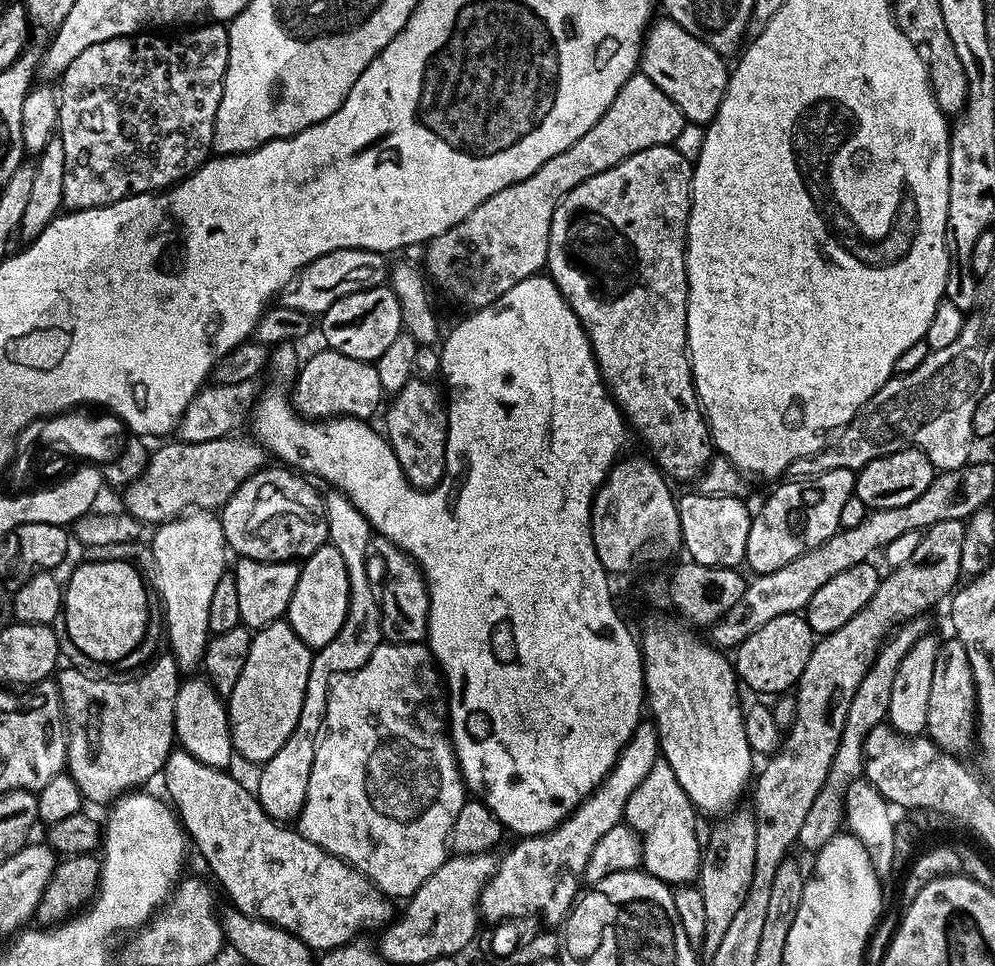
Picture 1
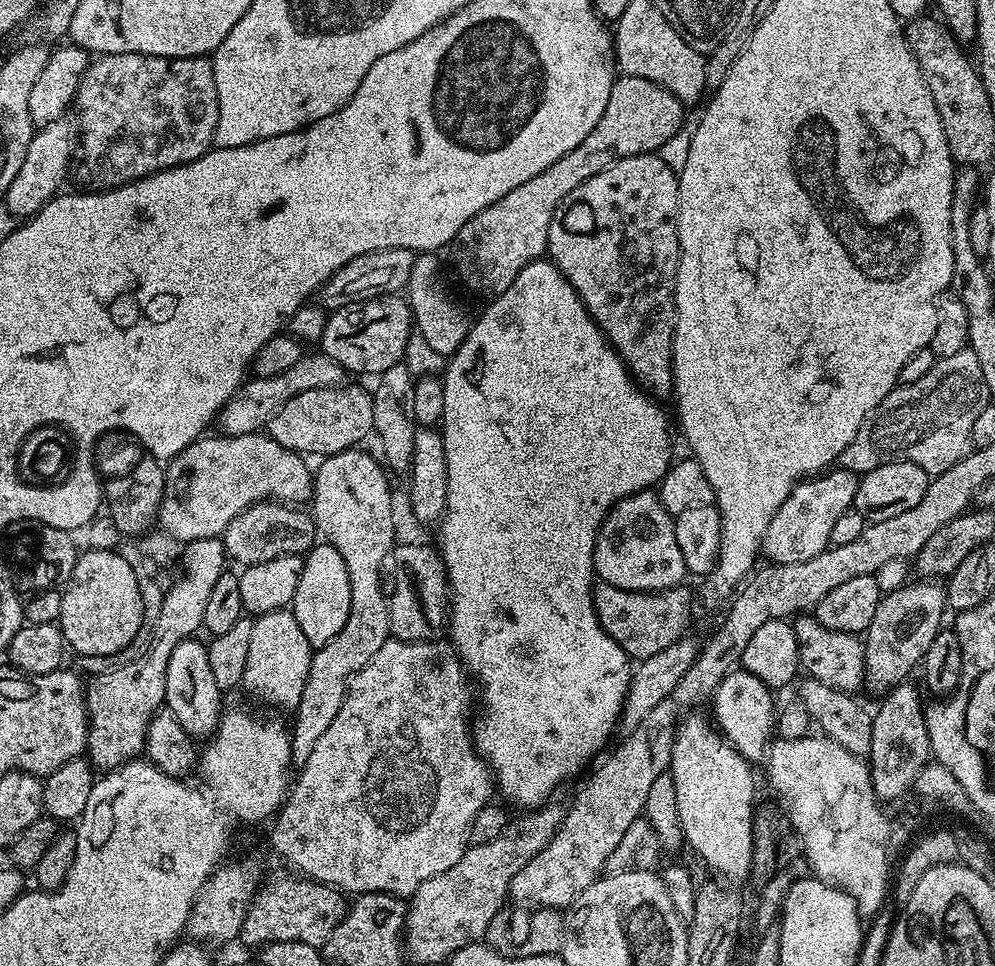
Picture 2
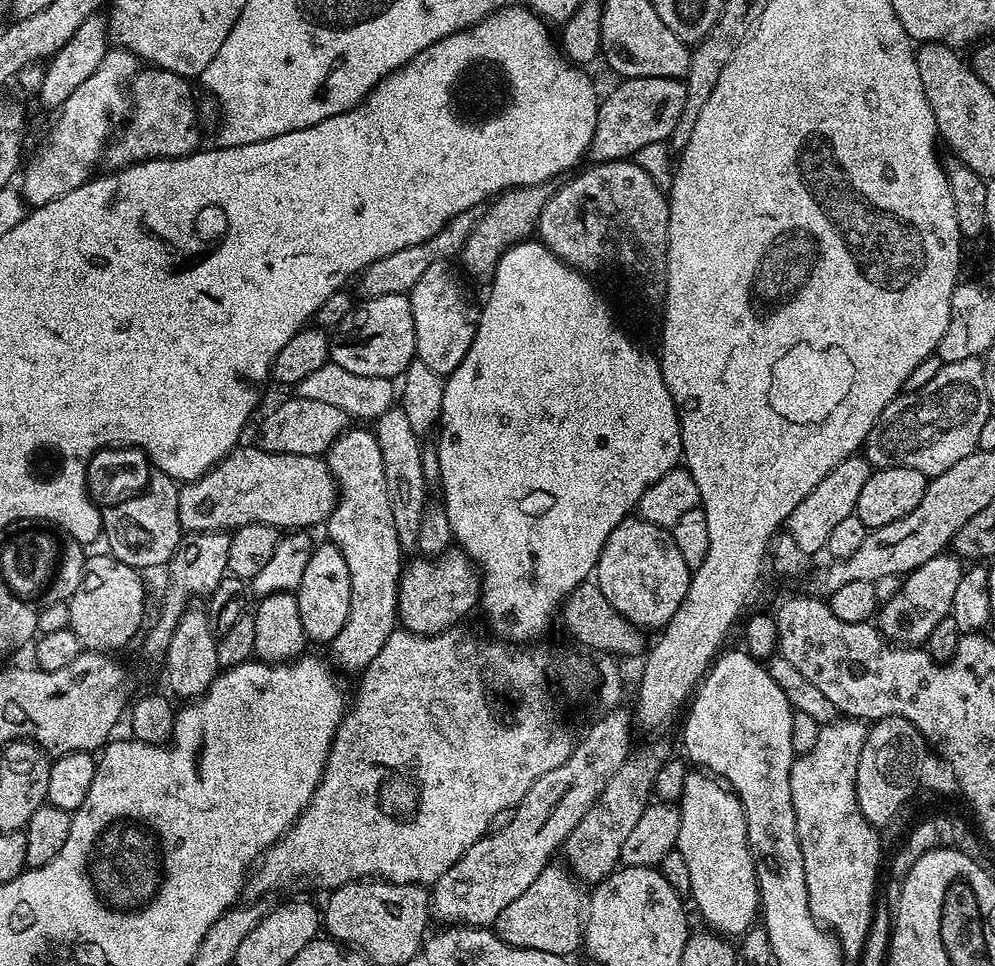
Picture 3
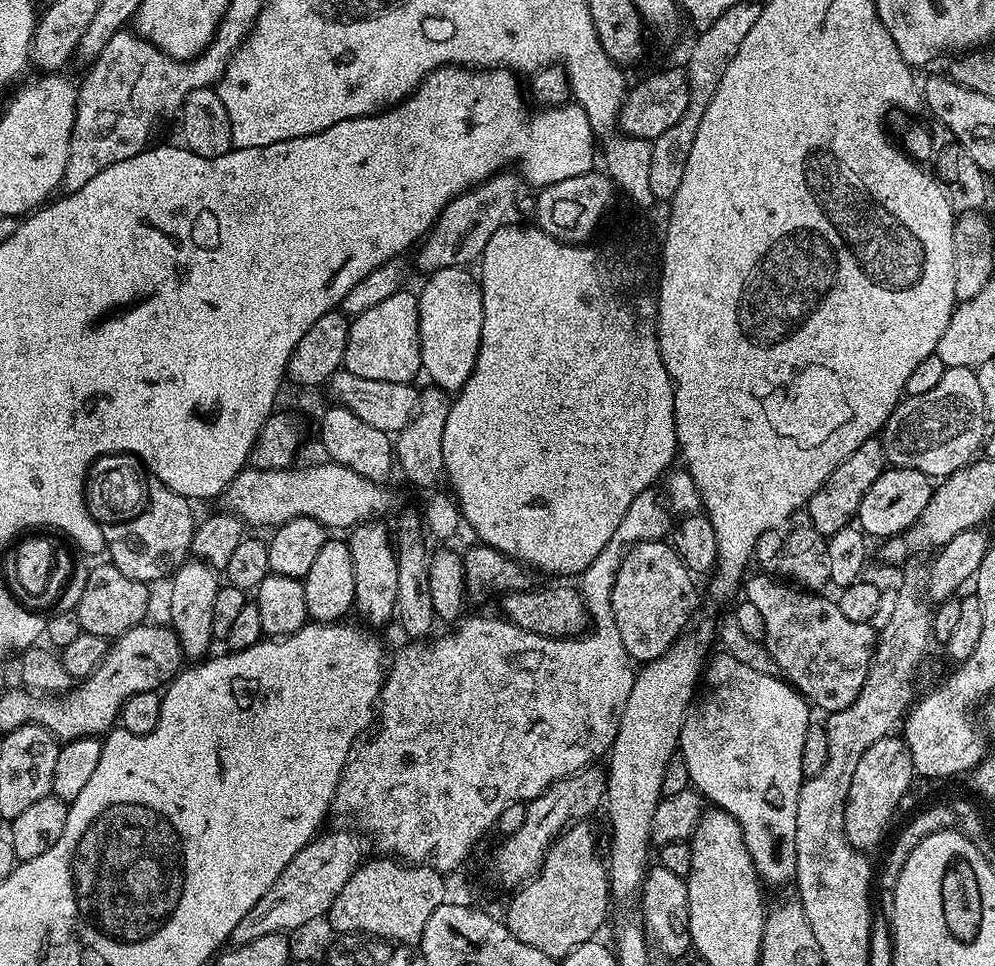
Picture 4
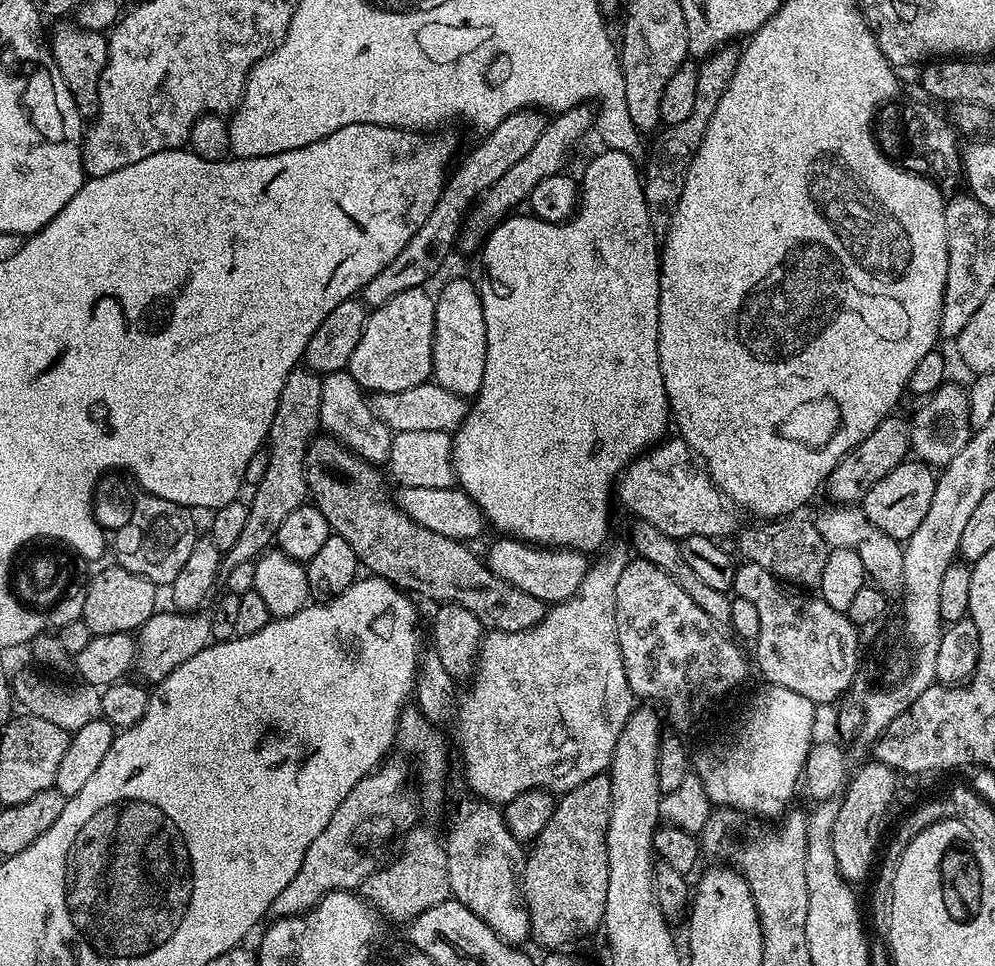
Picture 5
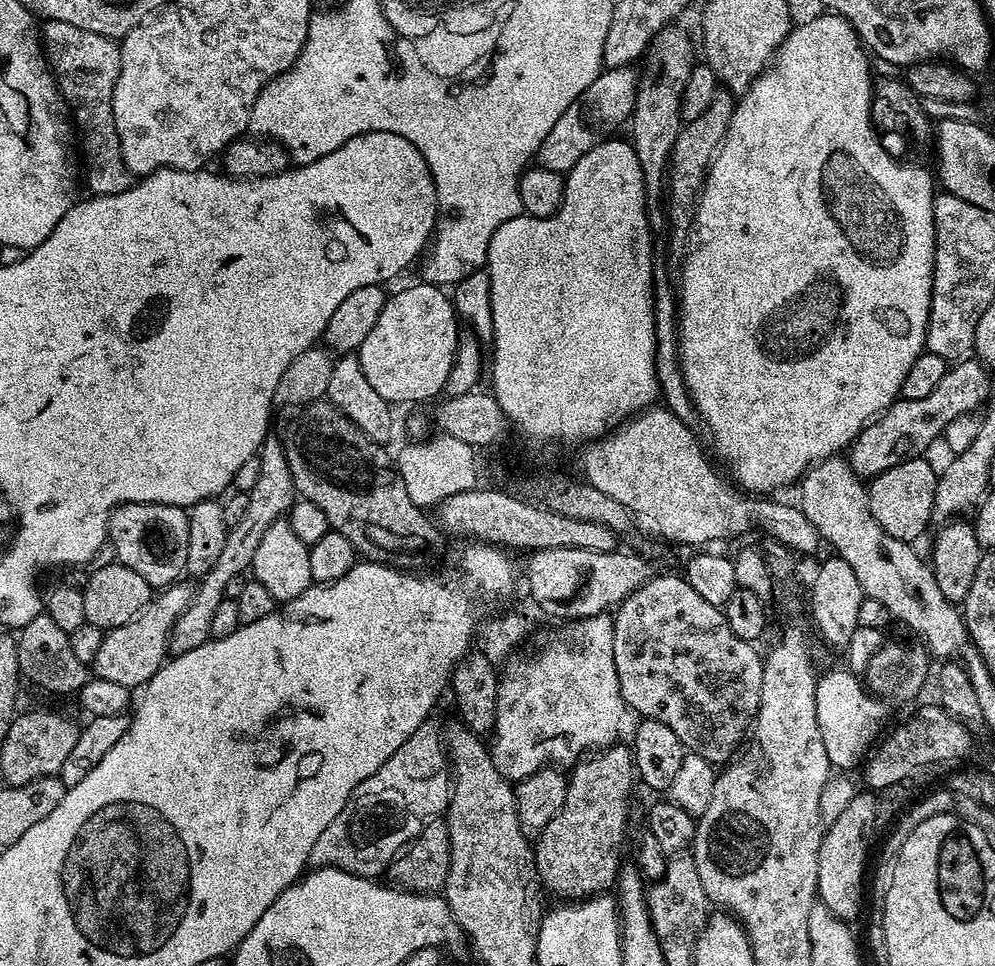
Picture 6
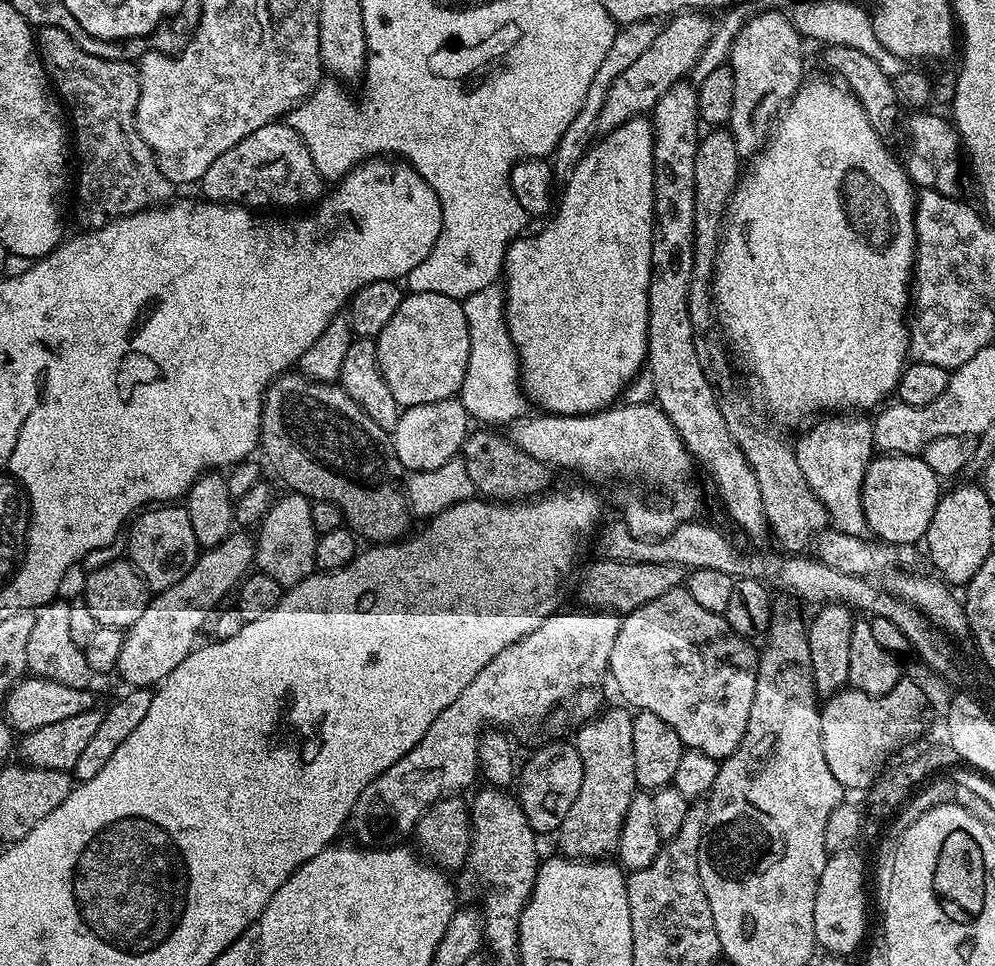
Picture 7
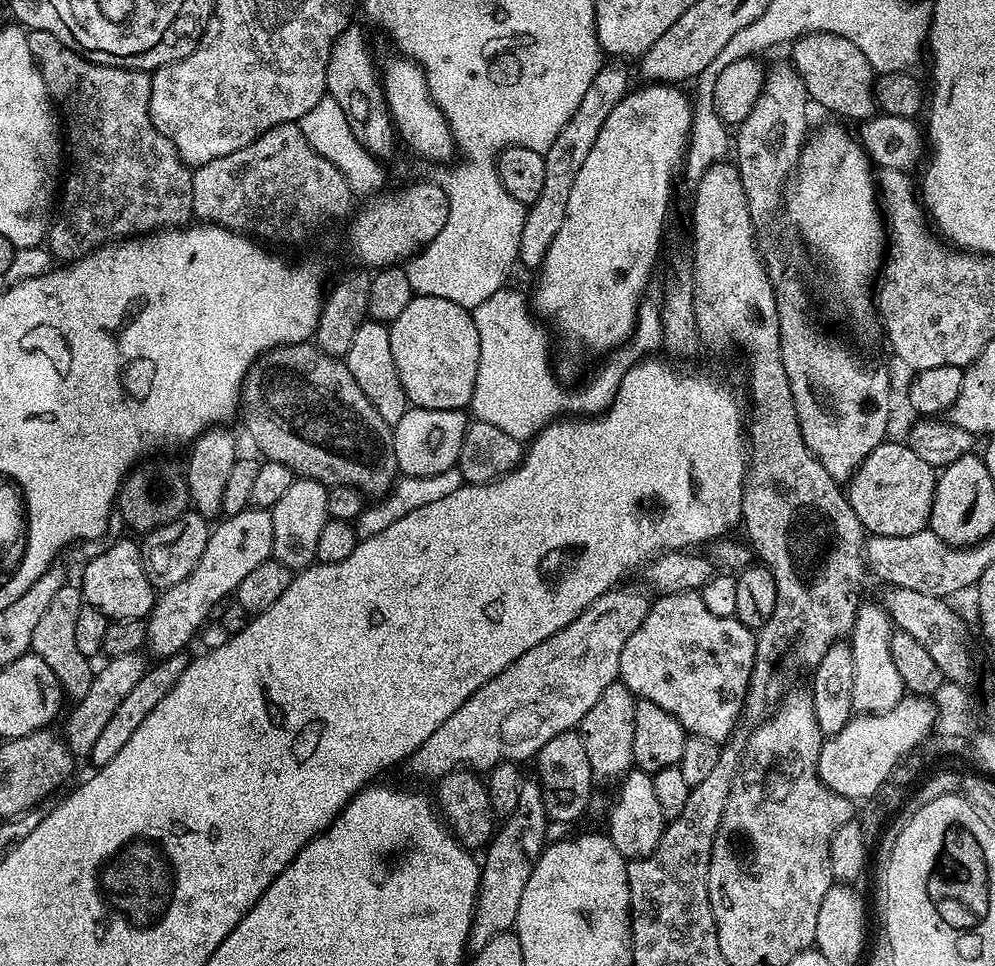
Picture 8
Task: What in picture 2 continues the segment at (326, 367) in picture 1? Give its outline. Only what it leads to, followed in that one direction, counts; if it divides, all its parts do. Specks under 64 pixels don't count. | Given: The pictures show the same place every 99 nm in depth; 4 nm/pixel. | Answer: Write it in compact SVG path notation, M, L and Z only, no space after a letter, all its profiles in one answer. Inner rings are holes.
M366 387L319 388L306 390L290 398L274 418L270 418L266 435L274 442L286 446L286 450L307 454L309 457L323 458L333 456L347 448L363 445L367 436L373 435L374 406L372 393Z

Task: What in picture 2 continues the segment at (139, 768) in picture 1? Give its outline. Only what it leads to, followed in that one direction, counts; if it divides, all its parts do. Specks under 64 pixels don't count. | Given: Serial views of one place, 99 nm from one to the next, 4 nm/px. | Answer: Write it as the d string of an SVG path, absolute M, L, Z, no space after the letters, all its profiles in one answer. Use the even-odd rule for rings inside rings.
M223 539L190 540L183 548L184 573L169 586L168 593L159 601L160 613L152 624L153 640L149 642L148 649L133 660L125 659L119 671L111 672L111 675L94 676L87 681L86 756L93 769L121 768L123 764L137 759L143 753L150 718L154 718L154 714L165 707L166 666L170 666L170 654L174 654L174 646L178 646L178 642L195 637L201 631L210 590L214 590L214 582L218 582L218 578L226 570Z

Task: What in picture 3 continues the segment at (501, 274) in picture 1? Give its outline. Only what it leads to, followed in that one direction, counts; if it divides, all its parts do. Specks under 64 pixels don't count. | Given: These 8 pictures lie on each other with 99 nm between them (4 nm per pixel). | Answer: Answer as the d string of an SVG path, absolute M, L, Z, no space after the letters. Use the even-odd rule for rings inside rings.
M624 78L620 85L599 101L596 109L594 138L587 155L592 164L605 164L611 160L627 160L638 150L651 144L665 143L671 137L678 118L686 110L686 86L680 78ZM531 184L525 188L509 188L493 199L490 204L492 209L477 219L470 238L464 243L462 261L464 260L465 266L468 267L469 274L492 277L502 254L506 254L506 250L515 244L529 239L537 231L540 215L552 193L553 189L548 184Z

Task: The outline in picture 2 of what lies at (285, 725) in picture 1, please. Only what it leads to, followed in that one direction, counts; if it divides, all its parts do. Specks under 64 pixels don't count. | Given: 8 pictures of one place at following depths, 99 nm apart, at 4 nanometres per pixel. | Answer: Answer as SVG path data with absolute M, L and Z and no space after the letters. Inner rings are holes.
M279 608L255 617L250 630L250 651L246 657L246 674L242 685L256 700L272 708L294 710L302 698L306 686L306 674L310 674L310 662L314 649L306 642L298 626L298 618L288 608Z

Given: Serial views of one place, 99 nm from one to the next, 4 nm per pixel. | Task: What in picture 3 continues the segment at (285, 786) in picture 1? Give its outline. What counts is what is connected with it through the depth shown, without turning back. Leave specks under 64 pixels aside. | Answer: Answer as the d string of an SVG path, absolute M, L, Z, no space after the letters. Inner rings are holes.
M364 426L349 427L328 447L328 469L336 480L338 499L336 508L326 521L327 539L346 558L350 569L350 614L346 626L330 641L330 660L341 673L363 673L386 638L398 628L398 590L402 549L398 530L394 530L394 514L390 514L390 494L386 494L386 466L382 466L382 450L375 431Z

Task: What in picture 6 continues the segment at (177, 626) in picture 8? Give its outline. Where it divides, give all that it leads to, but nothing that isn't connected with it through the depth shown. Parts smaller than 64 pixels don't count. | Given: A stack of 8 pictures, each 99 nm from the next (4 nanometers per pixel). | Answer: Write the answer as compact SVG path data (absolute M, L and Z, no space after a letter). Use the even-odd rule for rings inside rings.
M177 582L168 585L159 594L153 595L146 607L142 609L126 626L109 628L102 638L102 647L90 666L95 679L106 682L118 682L130 690L143 689L157 670L164 665L170 652L172 629L178 618L192 605L193 585Z

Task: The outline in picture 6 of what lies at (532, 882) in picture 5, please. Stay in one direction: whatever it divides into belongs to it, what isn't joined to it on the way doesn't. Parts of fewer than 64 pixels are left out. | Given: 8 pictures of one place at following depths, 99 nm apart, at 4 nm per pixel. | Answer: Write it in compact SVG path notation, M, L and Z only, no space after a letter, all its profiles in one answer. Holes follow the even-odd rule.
M623 742L583 757L575 765L574 771L576 773L568 776L566 802L558 818L554 818L554 822L542 830L534 844L539 883L543 887L545 884L554 895L561 896L559 899L564 902L579 902L598 896L607 893L615 885L622 867L620 851L624 848L624 831L628 828L628 799L632 796L632 780L634 784L637 779L631 747Z

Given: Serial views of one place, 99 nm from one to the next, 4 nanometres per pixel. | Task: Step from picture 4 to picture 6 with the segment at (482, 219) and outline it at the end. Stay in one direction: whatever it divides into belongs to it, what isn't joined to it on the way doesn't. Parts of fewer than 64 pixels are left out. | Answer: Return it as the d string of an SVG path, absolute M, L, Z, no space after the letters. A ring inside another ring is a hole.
M635 67L604 68L600 76L594 78L594 82L590 82L590 86L586 86L586 90L582 90L582 94L578 94L578 98L566 106L566 110L562 110L562 118L554 122L546 142L542 142L536 152L539 167L567 174L574 162L582 158L582 154L594 150L594 146L603 140L615 137L619 133L616 131L631 121L637 87L638 72Z

